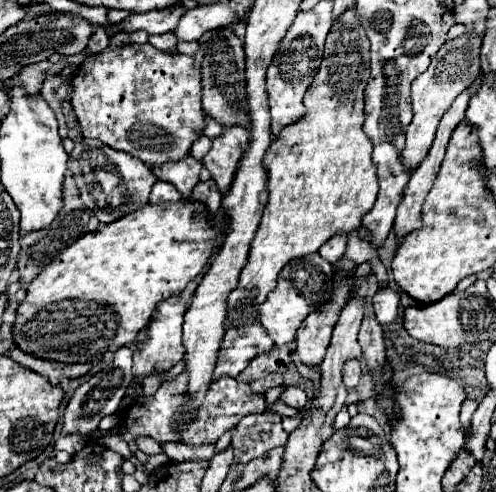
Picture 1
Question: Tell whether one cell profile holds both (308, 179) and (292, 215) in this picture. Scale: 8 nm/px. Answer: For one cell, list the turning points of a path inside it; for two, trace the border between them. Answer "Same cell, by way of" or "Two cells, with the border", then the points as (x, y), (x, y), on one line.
Same cell, by way of (299, 214)

